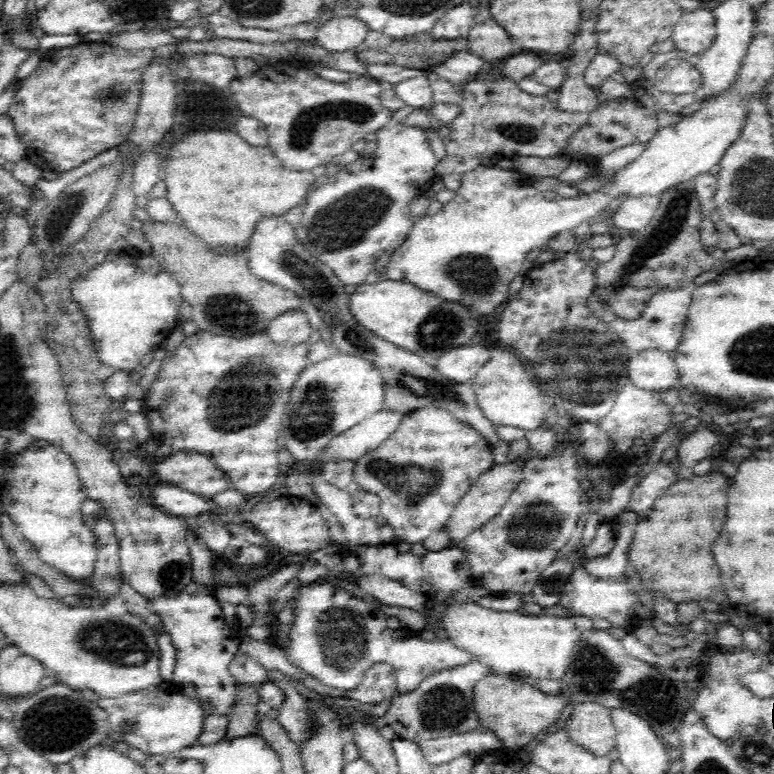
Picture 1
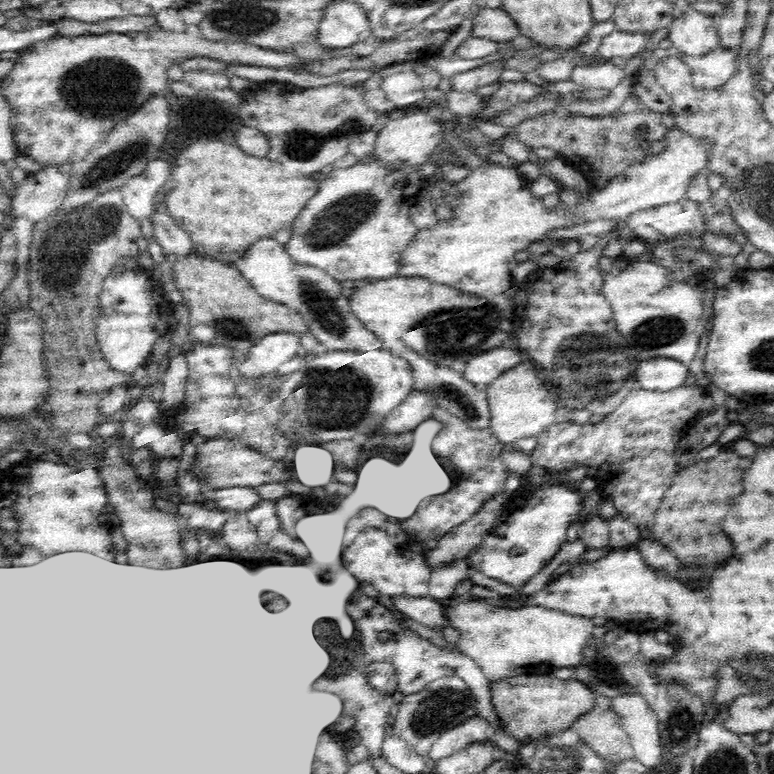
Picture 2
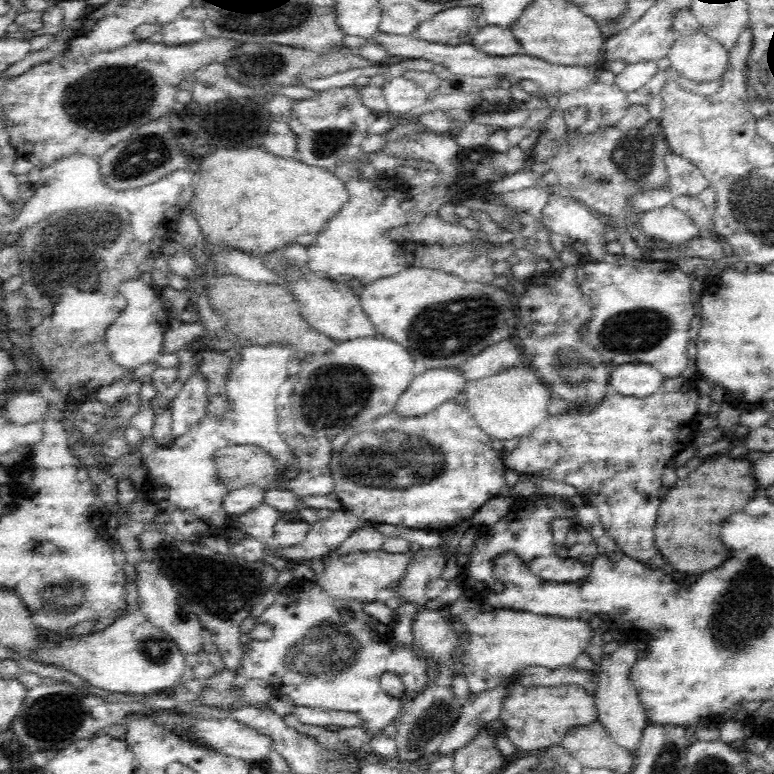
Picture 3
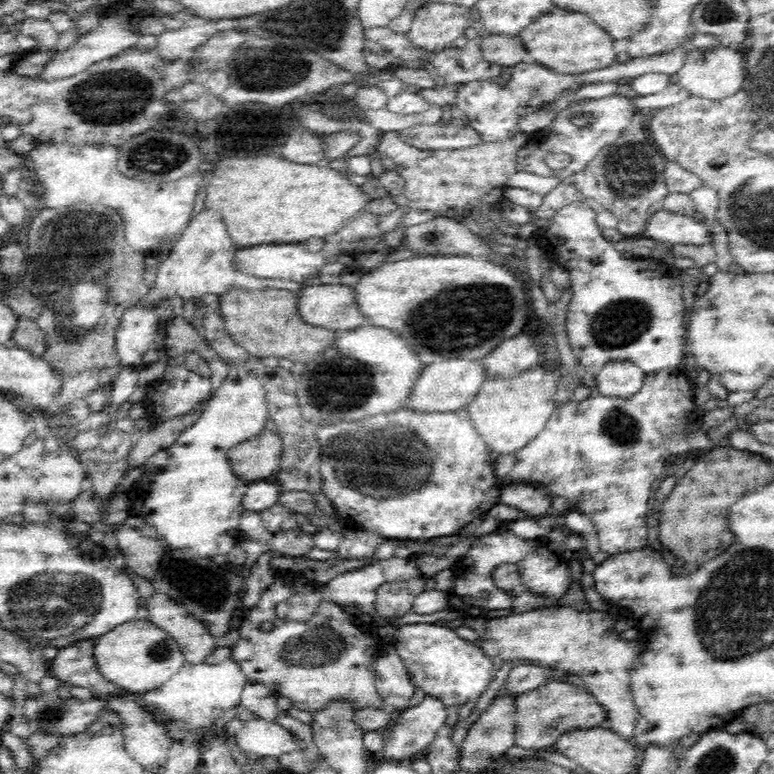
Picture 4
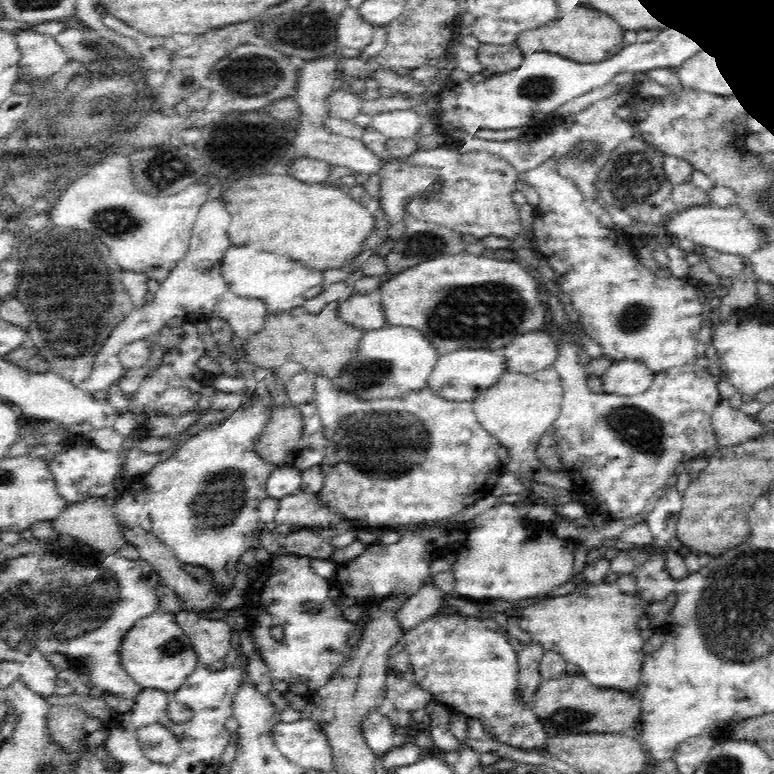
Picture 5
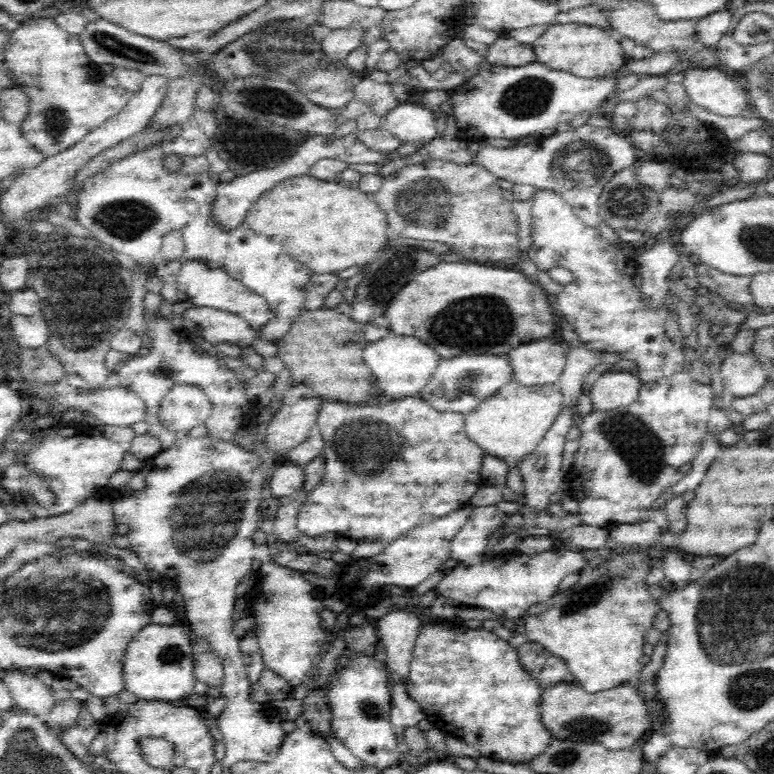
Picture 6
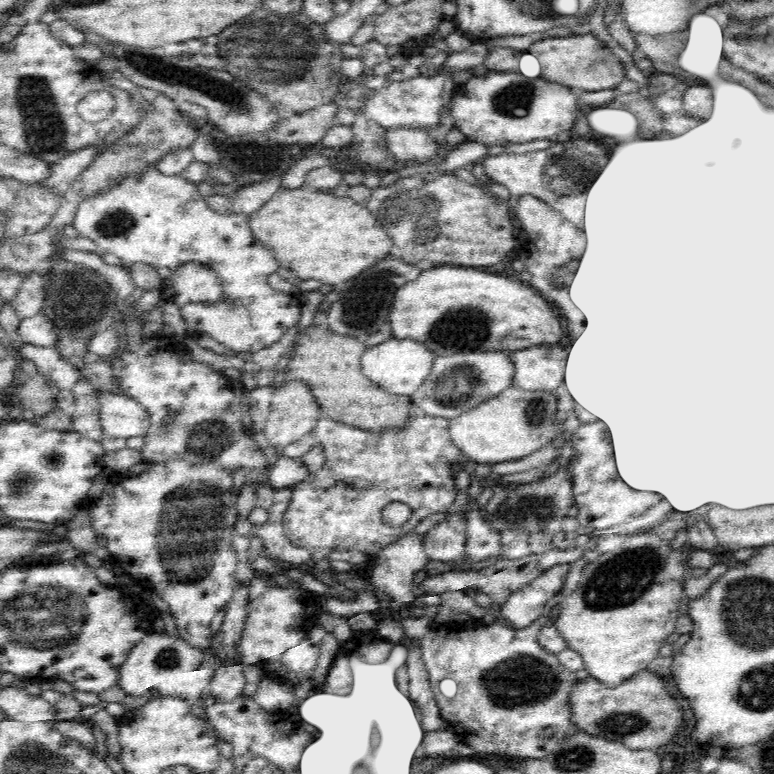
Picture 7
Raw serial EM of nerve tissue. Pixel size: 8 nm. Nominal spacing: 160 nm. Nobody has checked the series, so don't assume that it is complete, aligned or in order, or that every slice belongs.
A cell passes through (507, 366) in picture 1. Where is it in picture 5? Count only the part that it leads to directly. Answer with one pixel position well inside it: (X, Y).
(520, 410)

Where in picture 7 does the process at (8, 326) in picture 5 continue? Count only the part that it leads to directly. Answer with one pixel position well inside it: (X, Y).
(40, 331)

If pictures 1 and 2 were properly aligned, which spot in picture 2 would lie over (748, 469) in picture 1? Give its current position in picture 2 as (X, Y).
(758, 456)

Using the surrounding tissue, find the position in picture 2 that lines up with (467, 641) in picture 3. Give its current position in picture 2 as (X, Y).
(472, 638)

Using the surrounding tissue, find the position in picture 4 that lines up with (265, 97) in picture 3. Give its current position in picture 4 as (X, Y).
(275, 98)

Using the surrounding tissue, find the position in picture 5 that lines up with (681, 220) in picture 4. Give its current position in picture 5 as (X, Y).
(695, 214)

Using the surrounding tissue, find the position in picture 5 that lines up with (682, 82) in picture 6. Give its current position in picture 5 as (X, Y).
(689, 74)

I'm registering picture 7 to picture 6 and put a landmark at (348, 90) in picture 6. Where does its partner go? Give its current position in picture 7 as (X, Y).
(337, 93)

